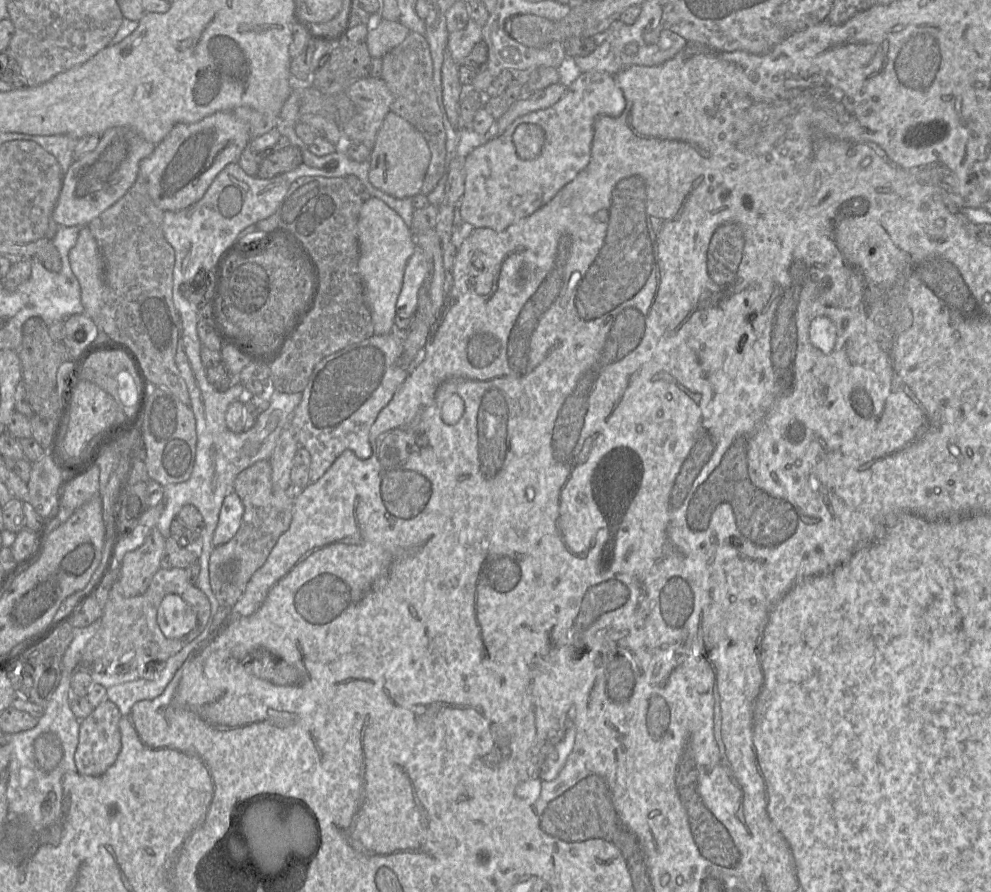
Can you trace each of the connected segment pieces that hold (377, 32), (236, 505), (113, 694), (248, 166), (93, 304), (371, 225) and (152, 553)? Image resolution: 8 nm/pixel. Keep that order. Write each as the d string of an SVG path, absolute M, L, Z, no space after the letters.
M378 18L374 28L368 30L365 43L372 58L381 58L404 41L410 30L399 21Z
M231 491L222 503L217 527L213 534L214 546L220 546L227 543L237 533L242 516L244 506L234 491Z
M181 653L170 657L165 662L164 669L153 680L137 679L134 681L118 684L107 689L107 698L119 709L121 715L127 715L136 702L146 700L146 697L154 699L159 696L169 684L167 680L179 665L179 660L175 658Z
M273 128L261 136L250 139L238 160L238 164L246 174L257 176L260 163L271 152L280 136L278 129Z
M82 226L80 229L76 244L69 251L69 261L71 269L80 284L81 301L85 313L96 323L95 319L103 307L104 263L97 241L88 226Z
M370 197L360 210L358 243L358 268L363 281L365 301L371 312L374 334L389 334L394 329L396 302L402 288L405 267L416 248L414 232L382 200Z
M153 528L139 548L125 554L118 578L124 597L135 597L147 590L153 576L161 569L165 540L158 529Z

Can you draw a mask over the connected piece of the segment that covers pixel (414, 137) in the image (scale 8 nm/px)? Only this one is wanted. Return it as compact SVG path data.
M390 111L370 154L369 180L374 187L392 197L413 197L421 193L430 159L431 152L423 135L407 120Z

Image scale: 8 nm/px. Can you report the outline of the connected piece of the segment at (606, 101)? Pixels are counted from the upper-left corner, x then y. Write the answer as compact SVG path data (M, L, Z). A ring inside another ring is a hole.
M586 71L572 82L554 105L518 117L501 135L476 147L466 157L464 193L458 205L462 219L474 228L503 231L545 206L588 166L596 119L600 116L618 117L625 106L625 97L615 76ZM521 124L537 124L545 134L543 147L532 160L520 159L512 142L512 135Z

